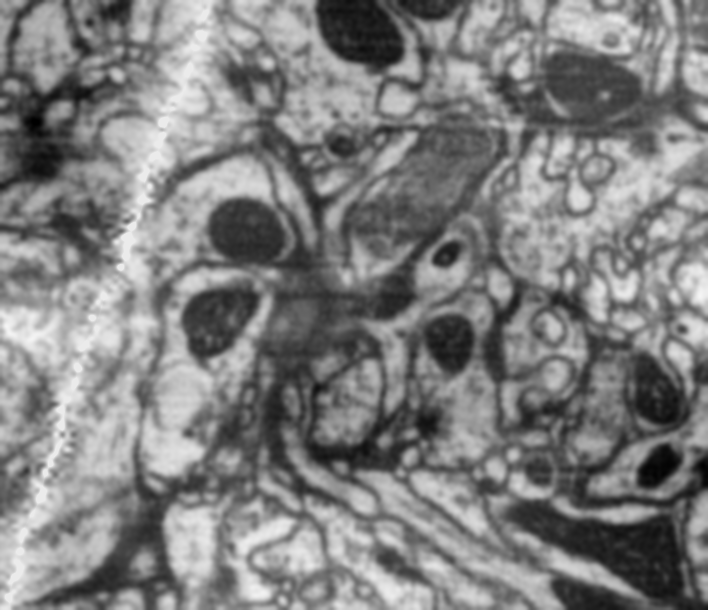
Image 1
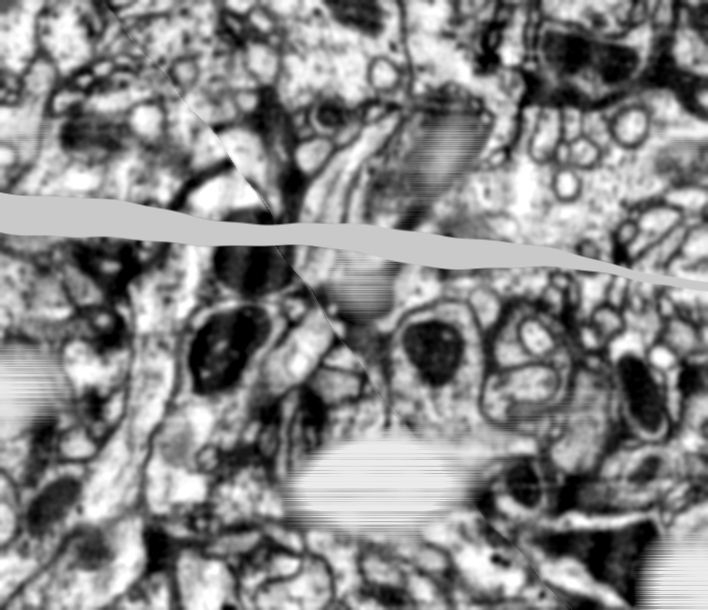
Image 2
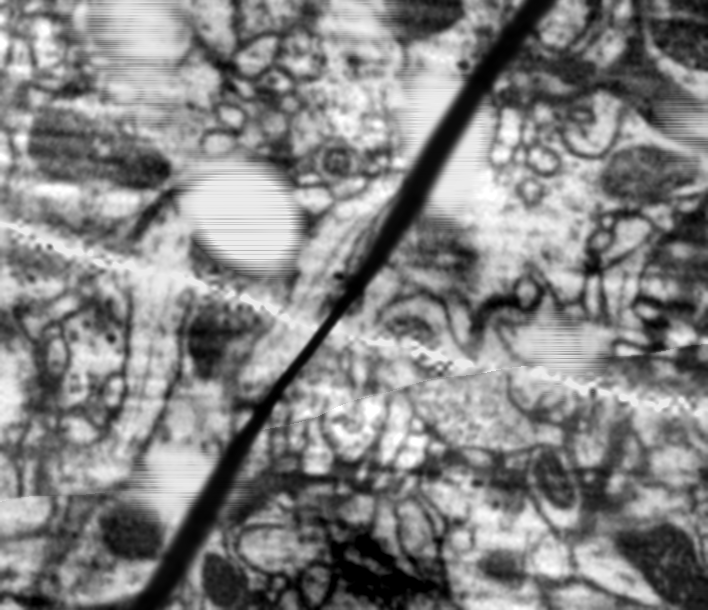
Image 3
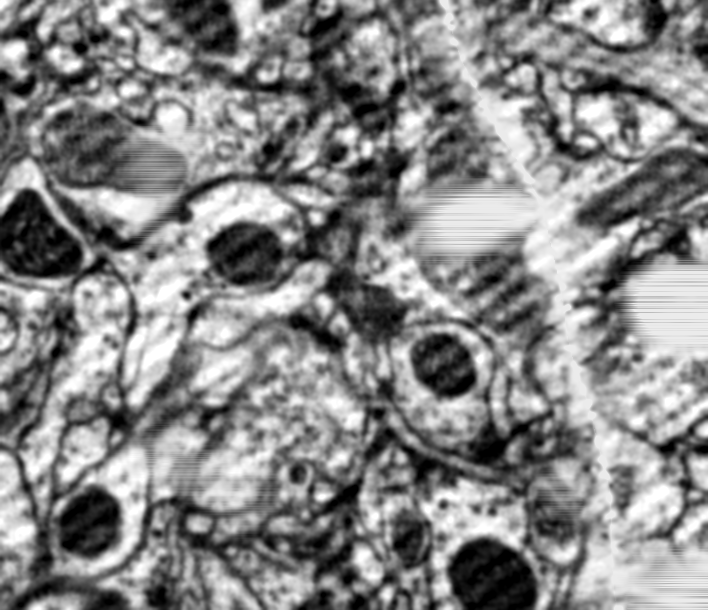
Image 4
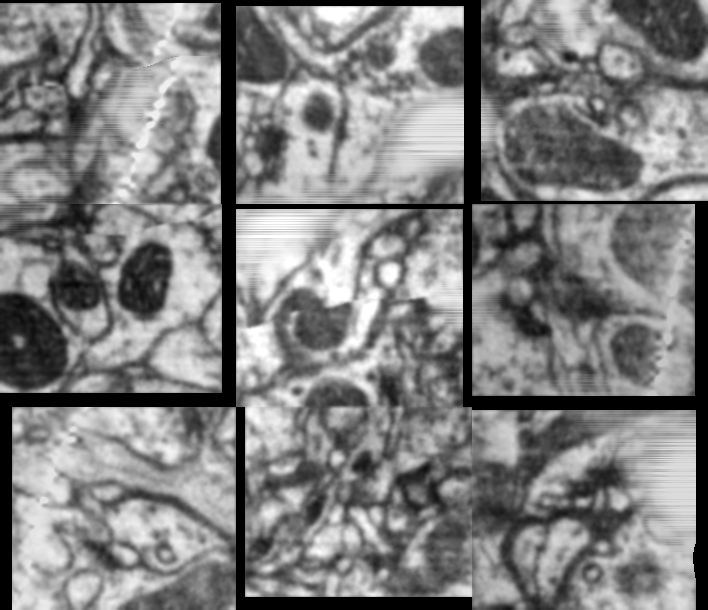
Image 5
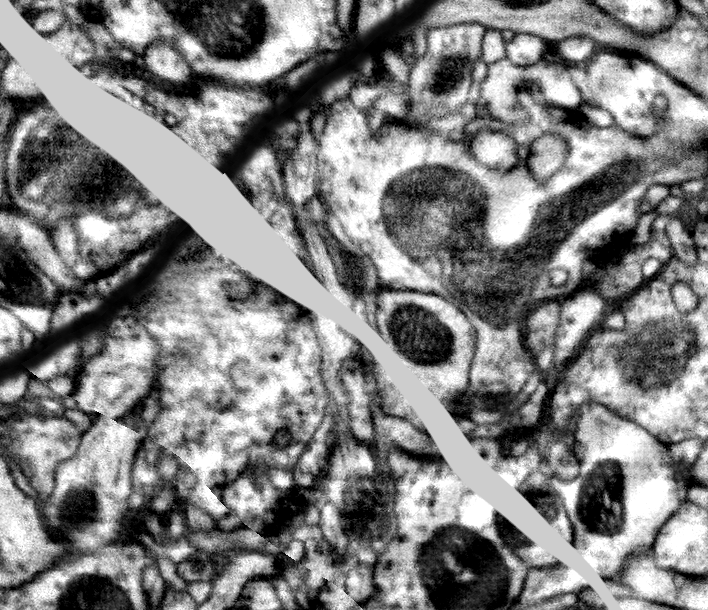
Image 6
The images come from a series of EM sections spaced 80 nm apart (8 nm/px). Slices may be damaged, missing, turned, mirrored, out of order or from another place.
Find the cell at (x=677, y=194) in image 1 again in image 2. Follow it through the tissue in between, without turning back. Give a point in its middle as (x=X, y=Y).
(x=691, y=201)

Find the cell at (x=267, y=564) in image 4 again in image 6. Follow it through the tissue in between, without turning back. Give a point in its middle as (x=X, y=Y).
(x=258, y=597)

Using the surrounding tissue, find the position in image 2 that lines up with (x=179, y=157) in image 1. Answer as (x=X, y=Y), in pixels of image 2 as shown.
(x=195, y=163)

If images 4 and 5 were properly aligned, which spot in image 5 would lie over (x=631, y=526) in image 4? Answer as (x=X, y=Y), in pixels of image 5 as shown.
(x=168, y=306)

